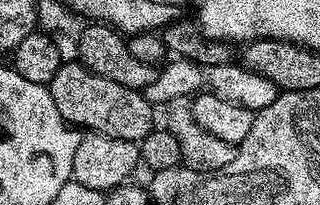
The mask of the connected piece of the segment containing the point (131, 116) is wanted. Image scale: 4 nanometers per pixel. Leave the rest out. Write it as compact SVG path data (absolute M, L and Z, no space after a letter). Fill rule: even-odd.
M79 60L62 64L48 88L52 103L56 103L56 111L60 111L67 125L79 130L140 143L156 128L156 109L146 100L145 92L112 83L112 79L96 75Z

